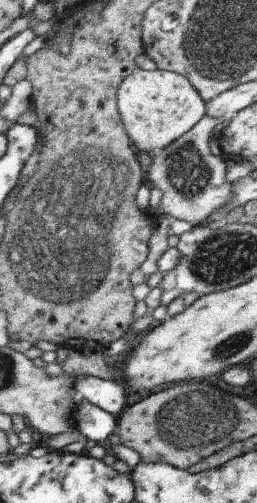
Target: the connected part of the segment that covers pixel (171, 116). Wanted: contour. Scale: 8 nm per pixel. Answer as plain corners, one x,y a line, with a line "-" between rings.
137,69
120,86
118,108
134,145
138,150
153,155
173,145
183,134
188,134
207,115
208,104
183,74

